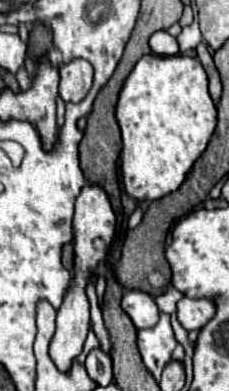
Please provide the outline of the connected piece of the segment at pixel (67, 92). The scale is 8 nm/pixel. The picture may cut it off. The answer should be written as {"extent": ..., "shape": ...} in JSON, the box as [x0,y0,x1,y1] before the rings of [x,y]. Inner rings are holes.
{"extent":[60,59,94,103],"shape":[[[72,59],[60,67],[60,97],[68,103],[80,103],[92,87],[94,69],[86,59]]]}

